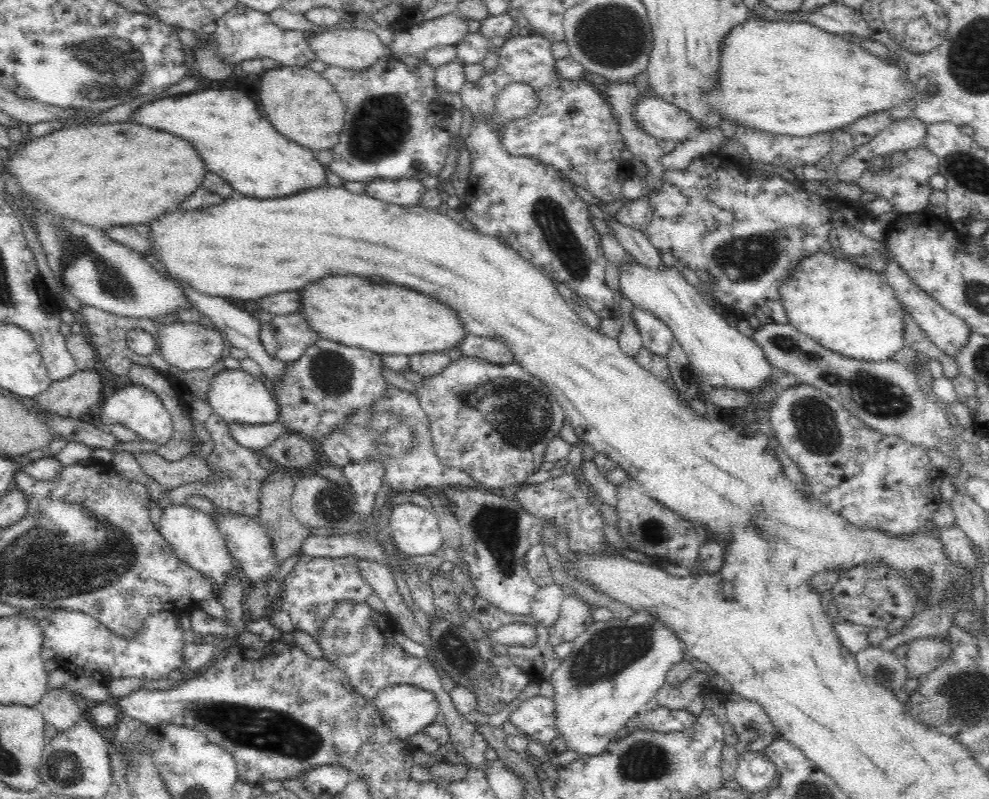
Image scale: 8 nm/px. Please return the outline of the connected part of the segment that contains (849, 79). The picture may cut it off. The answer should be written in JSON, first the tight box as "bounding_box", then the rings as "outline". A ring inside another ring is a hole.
{"bounding_box":[705,15,917,137],"outline":[[[751,15],[739,25],[732,28],[723,40],[717,87],[705,96],[711,108],[717,110],[719,118],[728,118],[772,134],[807,137],[830,133],[832,129],[844,130],[859,118],[875,112],[889,112],[917,95],[915,86],[899,66],[870,53],[855,40],[844,40],[809,22],[784,18],[762,21]]]}

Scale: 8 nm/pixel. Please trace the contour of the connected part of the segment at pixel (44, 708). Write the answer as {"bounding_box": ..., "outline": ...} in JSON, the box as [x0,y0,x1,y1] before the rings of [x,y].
{"bounding_box":[34,688,83,733],"outline":[[[55,688],[47,690],[34,709],[40,710],[46,723],[54,726],[58,733],[68,732],[82,720],[83,710],[74,699],[70,691]]]}

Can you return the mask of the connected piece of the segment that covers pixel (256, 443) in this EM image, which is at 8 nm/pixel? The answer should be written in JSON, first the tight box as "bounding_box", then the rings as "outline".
{"bounding_box":[229,421,287,451],"outline":[[[279,421],[270,424],[229,424],[233,439],[252,451],[270,446],[277,438],[287,432],[285,426]]]}

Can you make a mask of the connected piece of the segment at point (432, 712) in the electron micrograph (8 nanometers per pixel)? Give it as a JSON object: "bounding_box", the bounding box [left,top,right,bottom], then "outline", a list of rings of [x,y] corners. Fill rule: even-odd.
{"bounding_box":[372,684,439,742],"outline":[[[411,684],[383,688],[372,702],[385,724],[402,742],[414,734],[424,732],[439,713],[435,694]]]}

